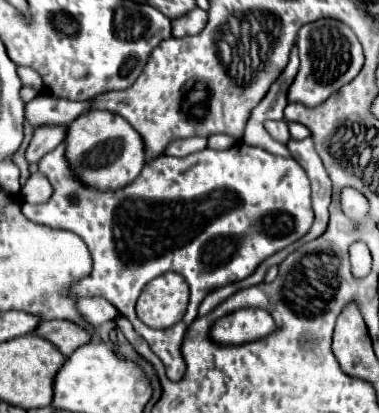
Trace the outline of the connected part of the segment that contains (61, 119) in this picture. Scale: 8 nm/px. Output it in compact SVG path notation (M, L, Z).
M39 93L35 99L31 99L25 105L25 119L33 127L43 125L61 125L67 127L71 121L75 121L79 115L87 111L89 103L77 103L67 99L57 99L49 93Z

